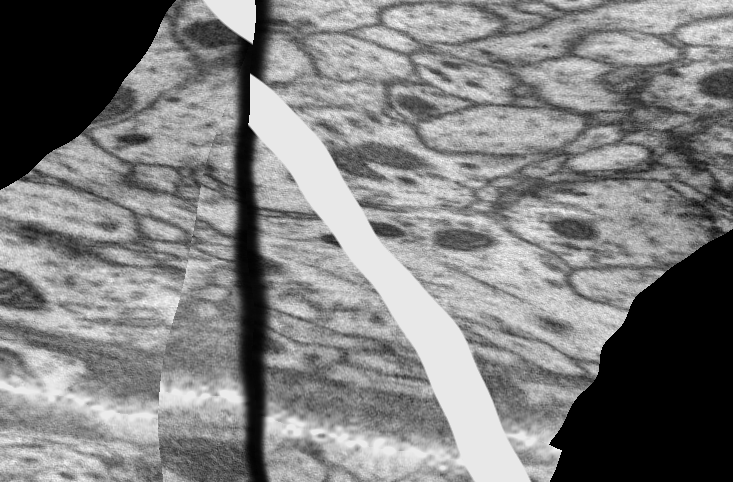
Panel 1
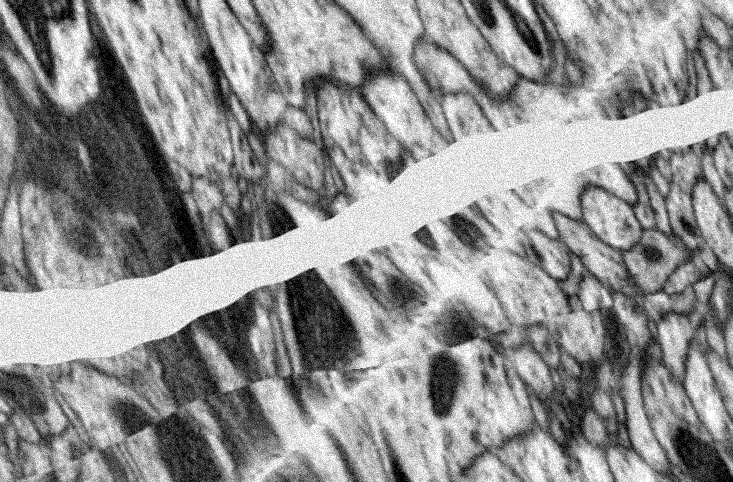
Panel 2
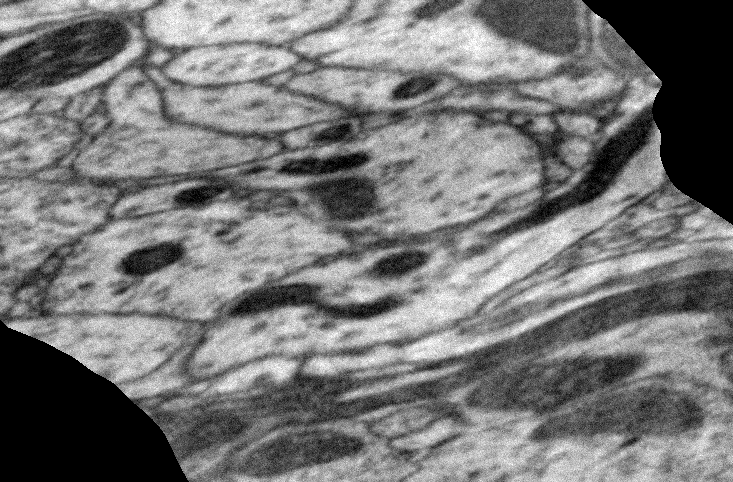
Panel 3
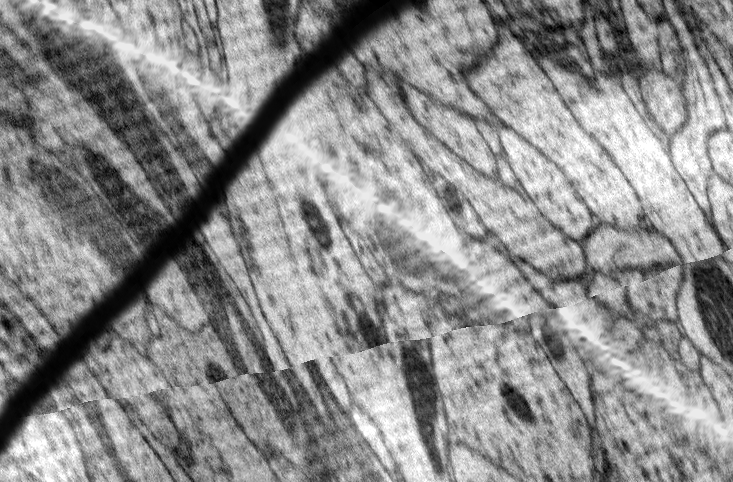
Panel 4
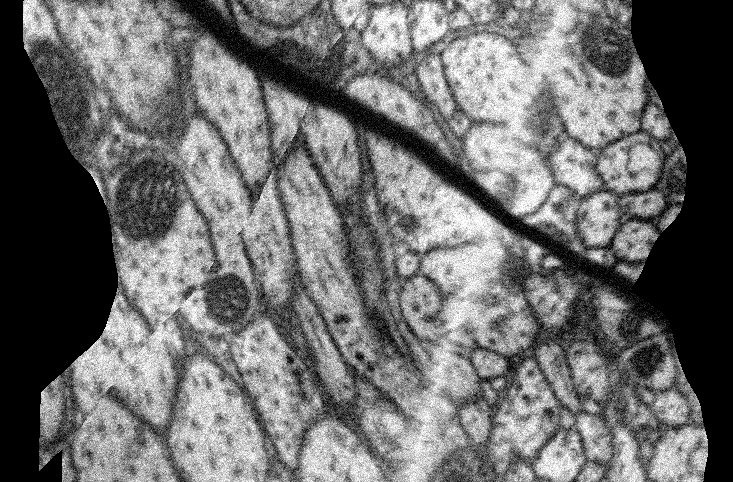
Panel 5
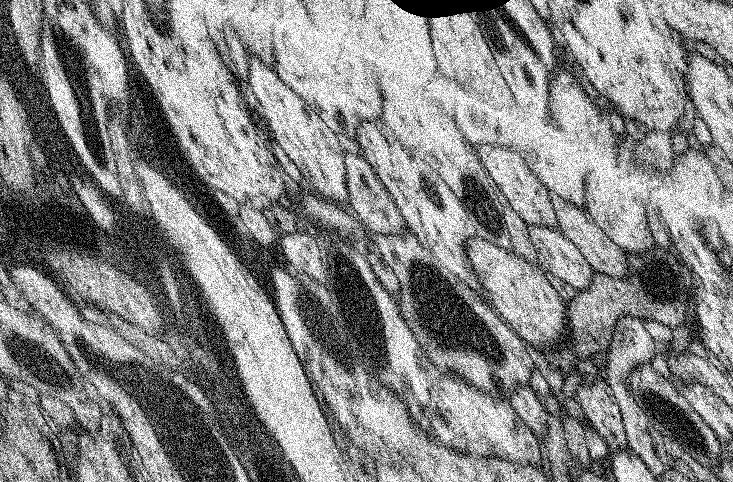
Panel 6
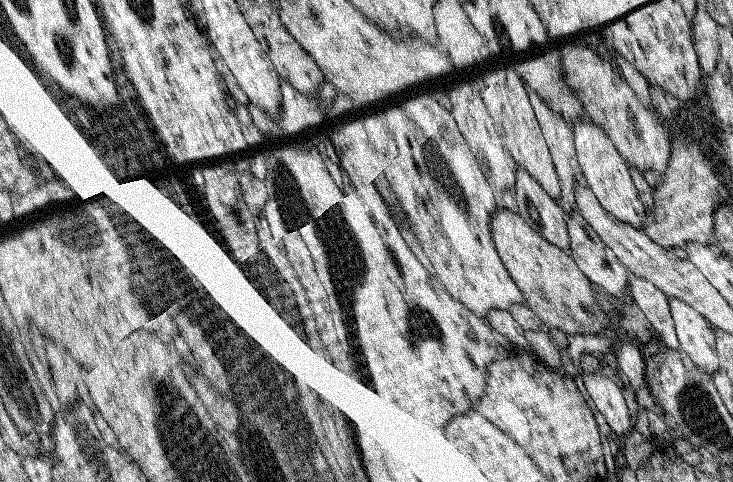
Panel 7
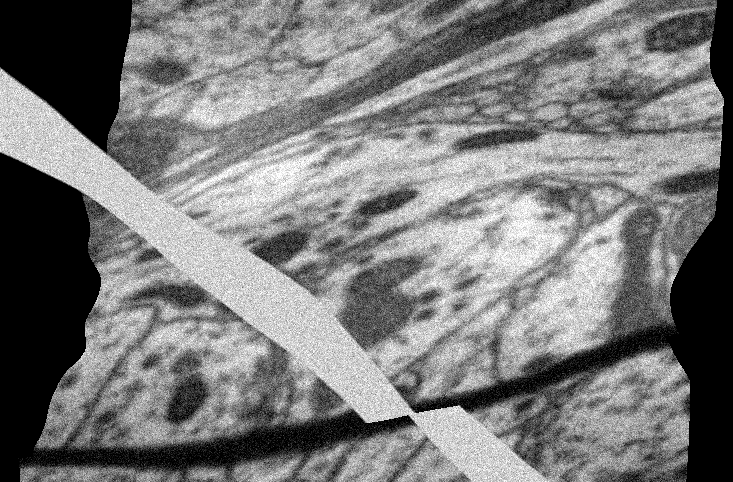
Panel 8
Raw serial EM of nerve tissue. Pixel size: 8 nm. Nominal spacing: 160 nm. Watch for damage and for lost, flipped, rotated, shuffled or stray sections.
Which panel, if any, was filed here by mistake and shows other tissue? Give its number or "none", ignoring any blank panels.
5

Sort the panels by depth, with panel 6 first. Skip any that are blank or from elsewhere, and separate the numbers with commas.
6, 2, 7, 1, 8, 4, 3

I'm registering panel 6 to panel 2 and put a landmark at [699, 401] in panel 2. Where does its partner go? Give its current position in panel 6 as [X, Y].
[684, 382]

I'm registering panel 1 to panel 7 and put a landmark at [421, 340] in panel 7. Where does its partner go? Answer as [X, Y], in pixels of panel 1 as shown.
[488, 253]

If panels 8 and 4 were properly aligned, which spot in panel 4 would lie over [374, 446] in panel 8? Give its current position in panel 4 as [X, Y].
[546, 198]

